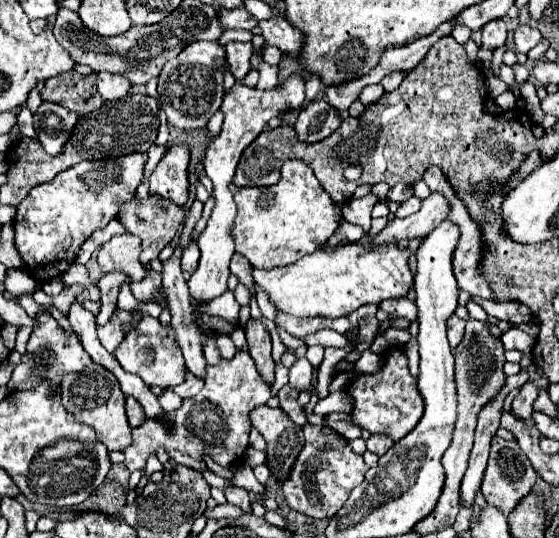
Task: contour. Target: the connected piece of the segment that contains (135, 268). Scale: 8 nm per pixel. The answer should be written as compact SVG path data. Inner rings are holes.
M124 233L112 237L98 251L98 263L104 273L120 271L128 273L132 281L142 281L146 277L146 269L140 263L140 239L132 233Z

